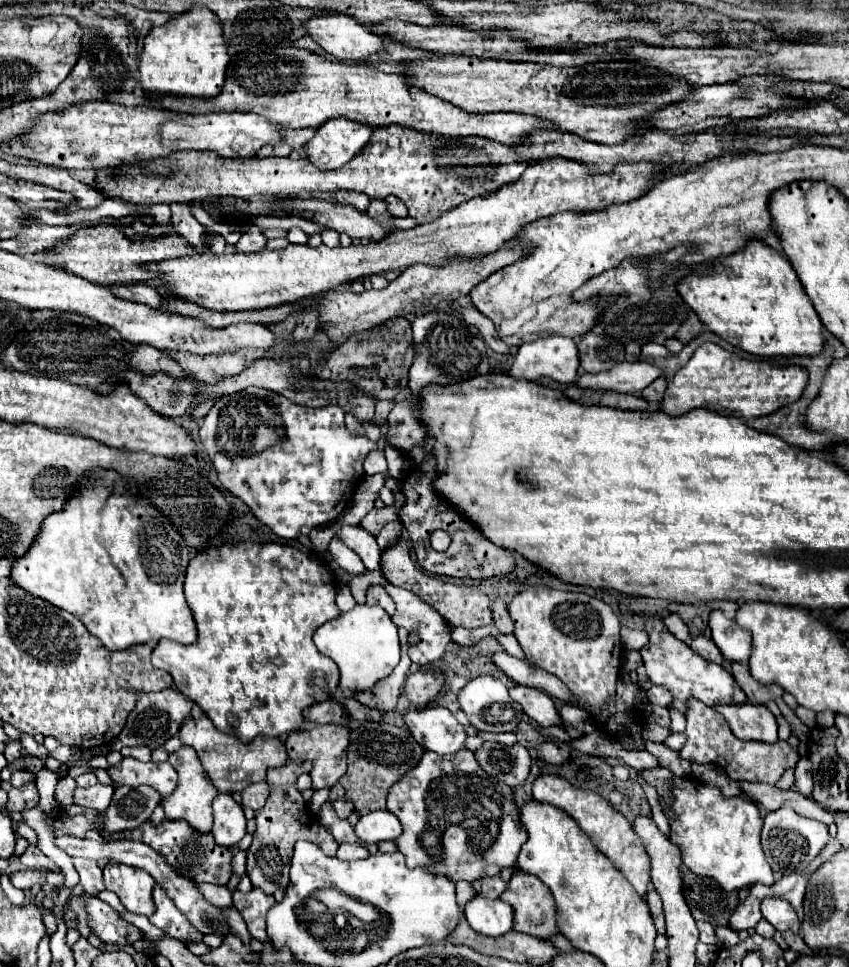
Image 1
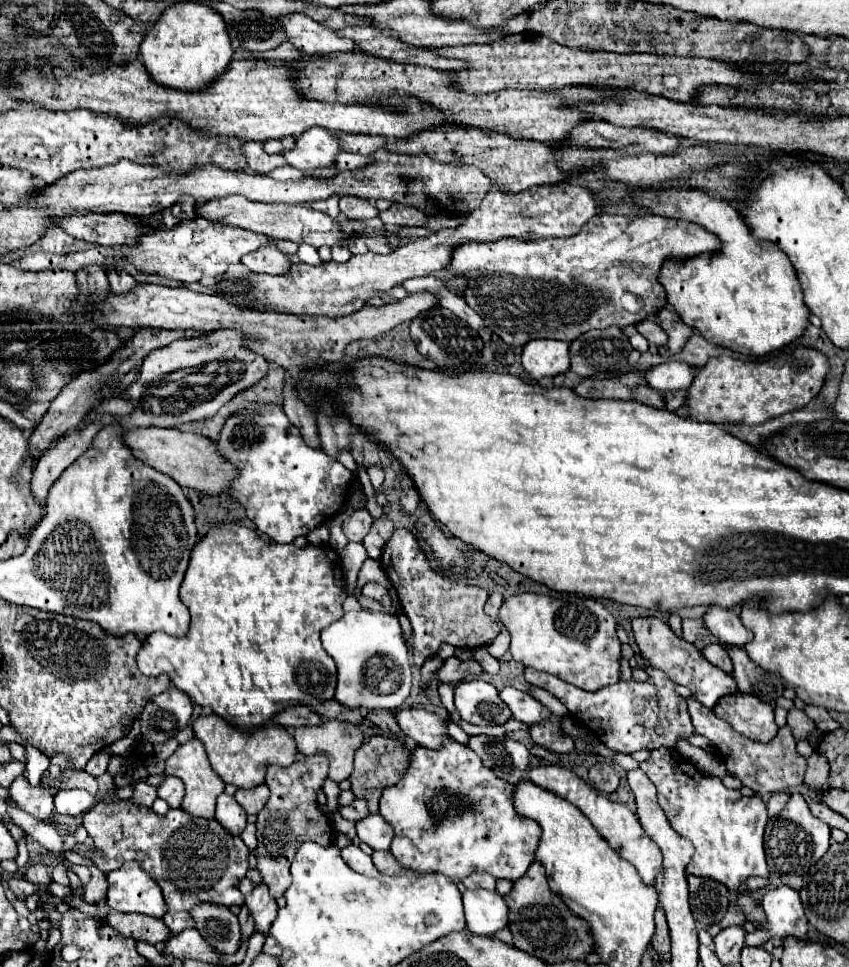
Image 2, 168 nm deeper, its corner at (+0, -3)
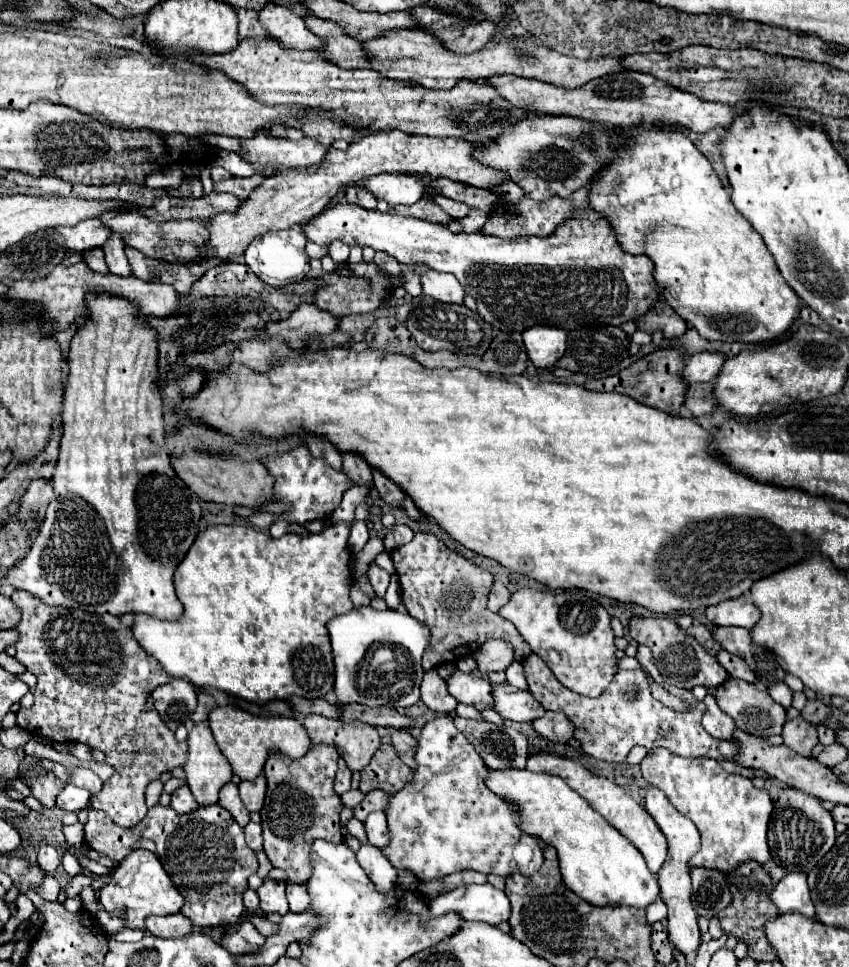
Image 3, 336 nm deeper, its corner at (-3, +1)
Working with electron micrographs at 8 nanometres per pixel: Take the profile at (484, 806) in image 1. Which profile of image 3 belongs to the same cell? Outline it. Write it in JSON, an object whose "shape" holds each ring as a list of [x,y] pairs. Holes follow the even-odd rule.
{"shape":[[[442,715],[422,727],[414,761],[414,779],[404,789],[390,795],[384,809],[390,829],[390,843],[382,849],[382,853],[396,869],[410,869],[416,877],[428,881],[462,869],[508,877],[516,871],[522,875],[534,875],[542,867],[544,855],[538,839],[534,835],[522,833],[518,819],[520,811],[516,805],[486,787],[486,775],[490,769],[484,765],[474,745],[456,729],[450,715]]]}

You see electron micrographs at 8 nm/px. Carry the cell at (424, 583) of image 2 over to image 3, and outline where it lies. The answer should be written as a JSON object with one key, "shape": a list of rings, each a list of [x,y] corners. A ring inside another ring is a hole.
{"shape":[[[416,533],[410,543],[394,549],[390,555],[400,579],[402,603],[414,619],[430,629],[430,645],[422,657],[424,671],[442,663],[454,663],[454,659],[462,659],[466,655],[474,655],[480,645],[490,639],[510,643],[516,661],[520,663],[528,657],[530,647],[524,643],[516,627],[486,607],[494,581],[488,571],[446,549],[446,545],[432,533]]]}

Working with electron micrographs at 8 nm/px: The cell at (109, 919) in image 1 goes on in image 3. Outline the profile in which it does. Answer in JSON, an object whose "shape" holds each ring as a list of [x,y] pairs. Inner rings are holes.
{"shape":[[[176,913],[176,915],[150,915],[146,917],[144,921],[146,925],[146,931],[152,933],[154,937],[164,937],[164,939],[176,939],[176,937],[184,937],[188,935],[190,931],[194,931],[192,923],[182,917],[182,913]]]}

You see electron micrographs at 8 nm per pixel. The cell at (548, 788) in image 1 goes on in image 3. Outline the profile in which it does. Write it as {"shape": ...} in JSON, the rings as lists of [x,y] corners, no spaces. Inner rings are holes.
{"shape":[[[548,753],[530,755],[528,763],[526,763],[526,769],[528,771],[538,771],[538,773],[548,773],[548,775],[562,777],[576,793],[580,793],[580,797],[584,797],[592,805],[592,809],[596,809],[612,827],[616,827],[628,841],[634,843],[634,847],[644,855],[646,865],[648,865],[648,869],[652,873],[660,871],[662,863],[666,861],[666,837],[662,835],[662,831],[658,829],[654,819],[648,815],[648,811],[642,805],[638,805],[630,795],[626,795],[620,785],[608,781],[606,777],[592,775],[588,769],[584,769],[576,761],[562,759],[558,755],[548,755]]]}

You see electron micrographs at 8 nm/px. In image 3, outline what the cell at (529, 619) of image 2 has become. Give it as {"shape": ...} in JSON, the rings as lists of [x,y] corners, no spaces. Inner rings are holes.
{"shape":[[[524,587],[516,591],[498,613],[514,623],[530,649],[546,661],[558,681],[580,695],[598,697],[618,671],[610,615],[598,601],[582,593],[552,595]]]}

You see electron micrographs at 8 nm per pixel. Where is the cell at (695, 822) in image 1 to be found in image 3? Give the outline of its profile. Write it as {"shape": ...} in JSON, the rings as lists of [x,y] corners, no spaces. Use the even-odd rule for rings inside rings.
{"shape":[[[652,749],[640,763],[642,775],[648,783],[662,789],[668,801],[698,827],[702,837],[700,851],[690,859],[692,867],[716,869],[728,873],[734,865],[756,861],[766,865],[770,849],[766,843],[766,829],[772,813],[772,801],[766,789],[756,789],[750,779],[726,773],[718,761],[706,757],[684,759],[668,749]]]}

